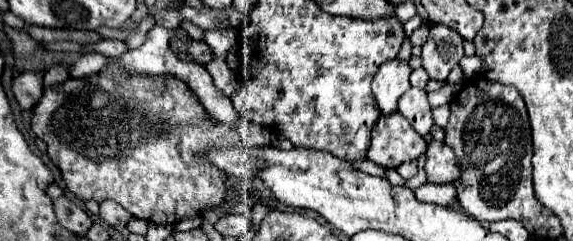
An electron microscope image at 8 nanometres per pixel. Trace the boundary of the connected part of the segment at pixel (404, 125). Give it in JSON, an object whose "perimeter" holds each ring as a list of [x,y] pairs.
{"perimeter":[[[397,111],[381,117],[373,127],[367,159],[381,167],[397,167],[405,161],[419,159],[427,149],[425,139],[415,133],[409,121]]]}

